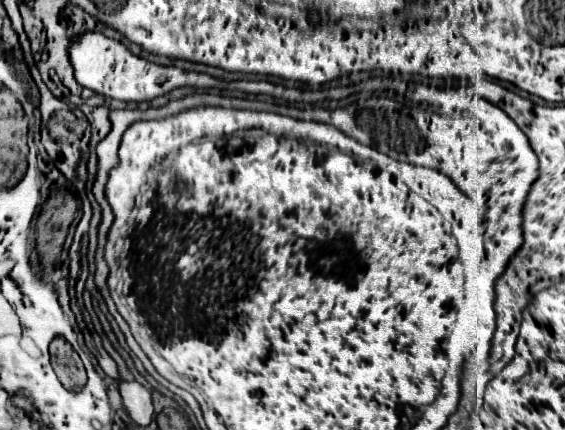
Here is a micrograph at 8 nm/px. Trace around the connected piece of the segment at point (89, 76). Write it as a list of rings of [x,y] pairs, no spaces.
[[[86,32],[76,34],[68,42],[68,60],[74,68],[76,82],[84,88],[90,88],[98,94],[124,100],[124,102],[144,102],[152,100],[156,96],[162,96],[174,88],[180,86],[192,86],[192,88],[226,88],[226,82],[212,78],[208,74],[198,72],[186,72],[176,66],[160,66],[150,60],[142,60],[134,56],[122,42],[112,40],[100,32]]]

